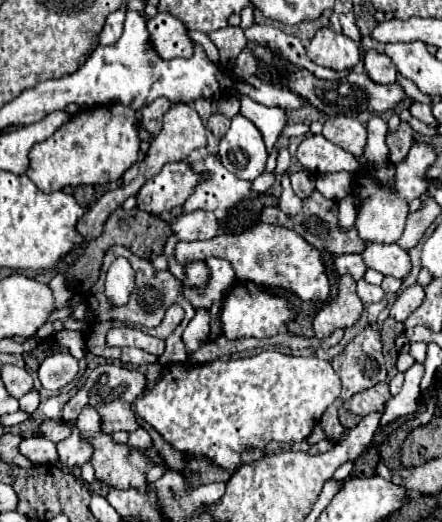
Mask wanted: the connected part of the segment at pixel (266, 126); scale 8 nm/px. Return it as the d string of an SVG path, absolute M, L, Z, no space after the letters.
M242 95L240 97L240 113L260 129L268 151L272 151L278 135L282 135L282 129L288 123L286 109L284 107L268 107L268 105L262 105L262 103Z

